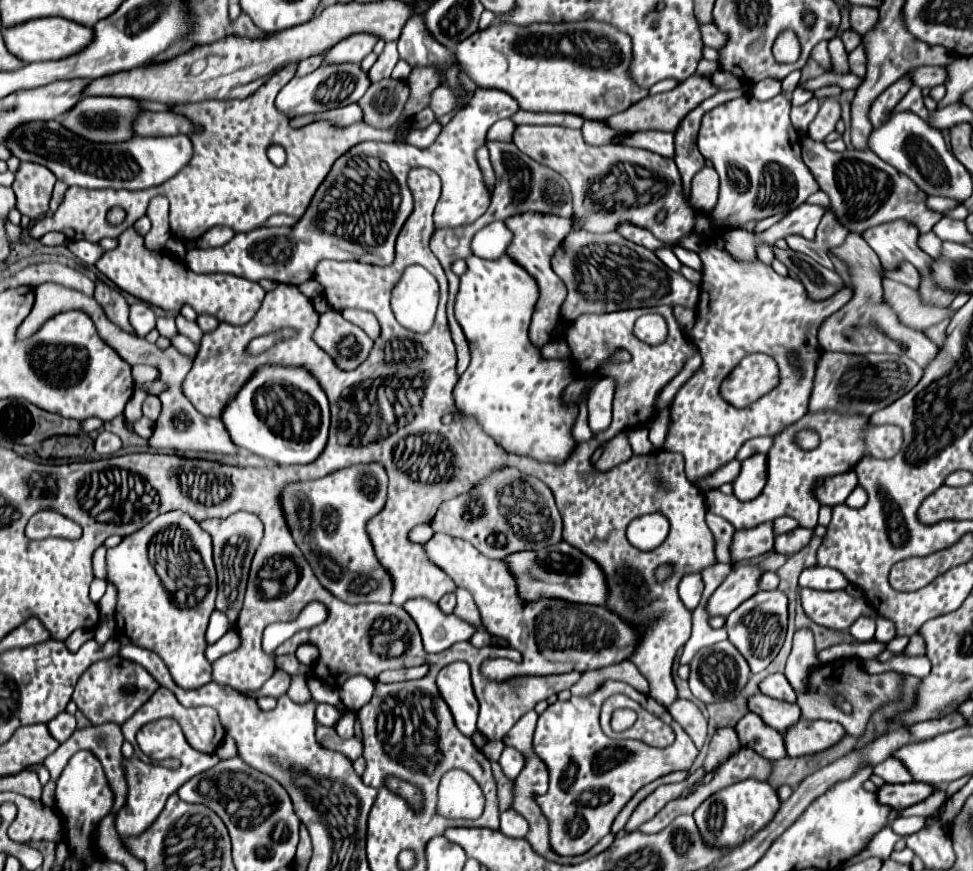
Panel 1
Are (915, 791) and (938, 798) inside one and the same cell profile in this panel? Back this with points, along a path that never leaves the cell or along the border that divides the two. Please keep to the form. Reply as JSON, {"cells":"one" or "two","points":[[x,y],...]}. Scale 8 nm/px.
{"cells":"two","points":[[897,811],[926,800],[928,796],[934,793],[935,787]]}

